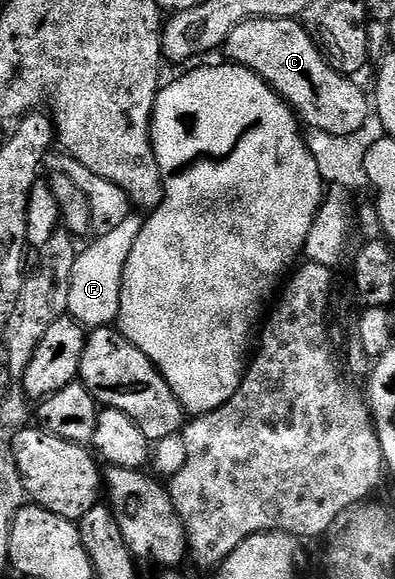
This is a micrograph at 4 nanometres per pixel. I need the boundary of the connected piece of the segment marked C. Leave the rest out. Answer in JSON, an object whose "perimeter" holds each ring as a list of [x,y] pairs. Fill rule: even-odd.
{"perimeter":[[[252,18],[227,36],[223,47],[230,63],[255,72],[281,95],[309,130],[351,136],[371,115],[371,98],[356,86],[352,77],[340,74],[321,55],[304,25],[295,18]]]}

